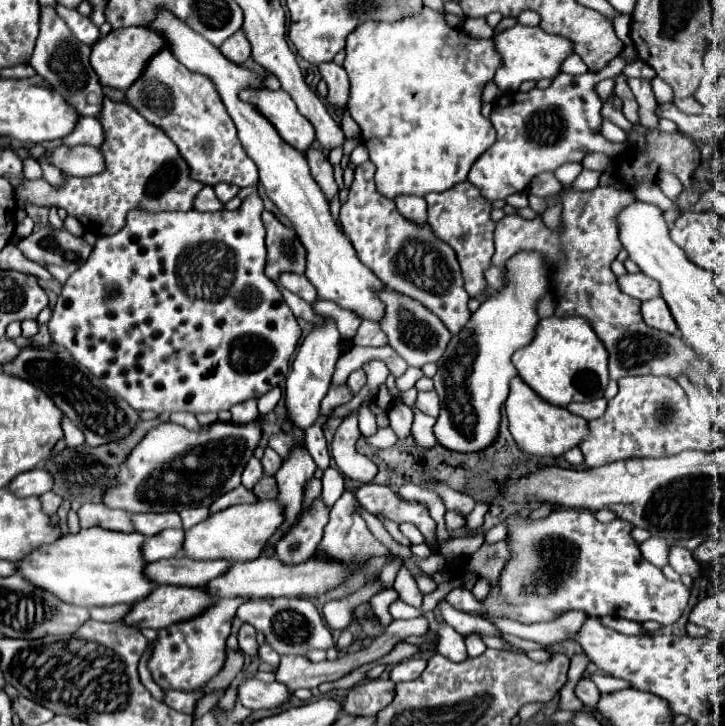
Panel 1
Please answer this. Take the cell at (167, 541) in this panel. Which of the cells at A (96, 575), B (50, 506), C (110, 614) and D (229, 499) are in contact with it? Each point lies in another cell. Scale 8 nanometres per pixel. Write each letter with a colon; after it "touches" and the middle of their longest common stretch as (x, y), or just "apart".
A: touches (142, 550)
B: apart
C: apart
D: apart

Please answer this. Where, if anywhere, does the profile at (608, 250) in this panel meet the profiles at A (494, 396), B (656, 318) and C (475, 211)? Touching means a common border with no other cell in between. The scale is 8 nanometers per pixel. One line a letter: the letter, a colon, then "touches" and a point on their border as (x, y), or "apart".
A: touches (536, 251)
B: touches (654, 327)
C: touches (493, 244)

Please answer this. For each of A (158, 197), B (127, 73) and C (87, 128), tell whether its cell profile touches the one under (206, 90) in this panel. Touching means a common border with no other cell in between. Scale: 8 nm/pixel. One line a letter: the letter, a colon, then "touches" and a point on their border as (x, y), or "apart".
A: touches (170, 139)
B: touches (146, 66)
C: apart

